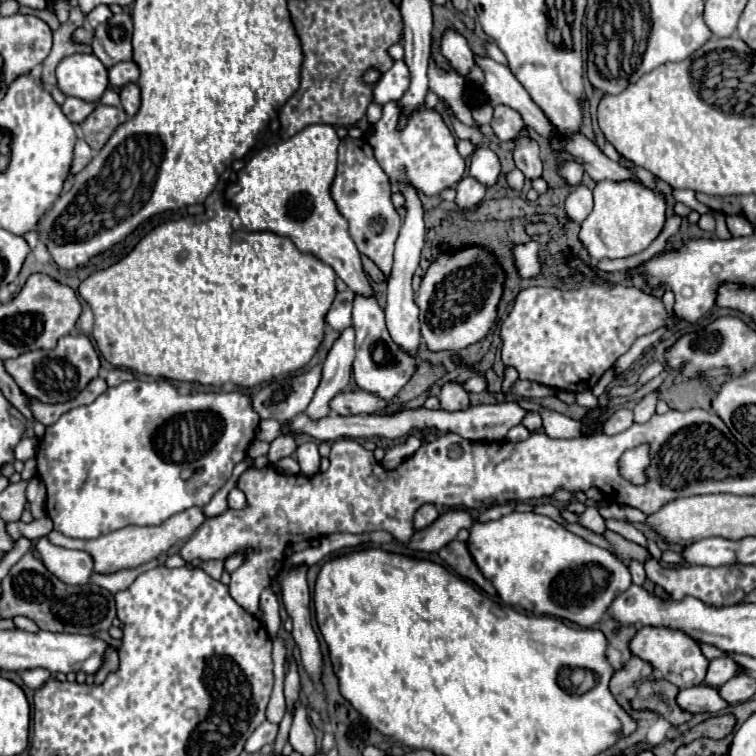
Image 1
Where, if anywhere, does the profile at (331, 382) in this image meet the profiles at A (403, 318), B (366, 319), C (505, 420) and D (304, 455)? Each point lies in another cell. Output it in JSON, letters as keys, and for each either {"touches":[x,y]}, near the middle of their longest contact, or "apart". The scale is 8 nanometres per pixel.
{"A":"apart","B":{"touches":[354,351]},"C":{"touches":[315,419]},"D":"apart"}

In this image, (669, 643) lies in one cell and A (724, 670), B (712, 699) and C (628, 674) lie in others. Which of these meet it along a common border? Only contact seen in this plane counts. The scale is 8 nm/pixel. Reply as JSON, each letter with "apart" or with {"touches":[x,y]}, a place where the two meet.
{"A":{"touches":[706,672]},"B":{"touches":[690,687]},"C":{"touches":[645,661]}}

